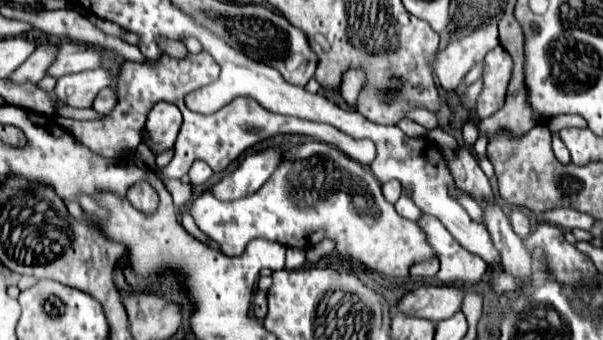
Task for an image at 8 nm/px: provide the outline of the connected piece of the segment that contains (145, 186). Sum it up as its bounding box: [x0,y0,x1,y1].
[127,180,159,214]

